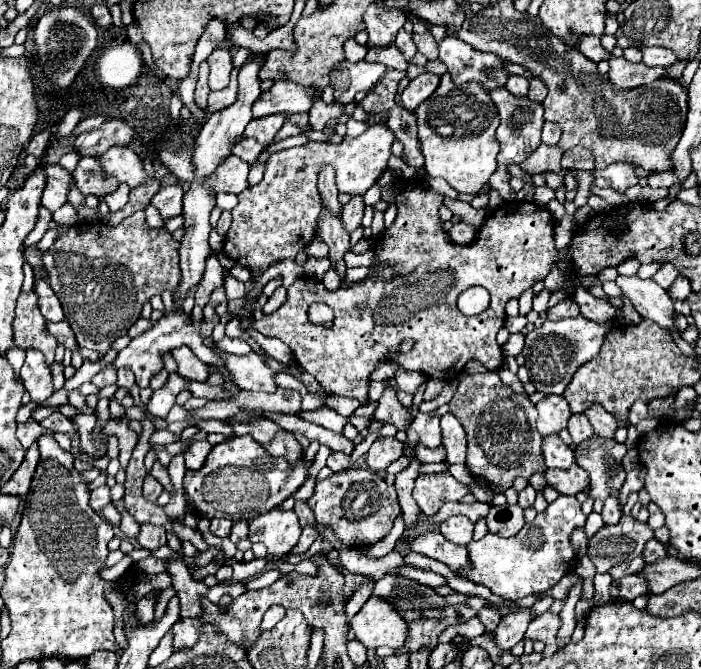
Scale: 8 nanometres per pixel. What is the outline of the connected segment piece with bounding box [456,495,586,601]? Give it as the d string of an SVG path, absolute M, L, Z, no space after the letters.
M558 495L556 501L552 501L546 511L538 513L536 519L532 523L526 523L518 535L514 537L500 537L500 535L494 535L494 533L486 533L480 541L470 541L466 545L468 549L468 569L460 569L456 571L460 577L466 577L474 583L480 583L480 585L486 585L488 589L492 589L492 593L496 595L502 595L502 597L508 597L512 601L516 599L522 599L530 593L544 593L548 591L550 587L554 587L572 567L572 561L574 561L574 549L570 545L570 533L574 527L582 527L586 523L586 515L582 513L580 509L580 501L574 497L574 495Z

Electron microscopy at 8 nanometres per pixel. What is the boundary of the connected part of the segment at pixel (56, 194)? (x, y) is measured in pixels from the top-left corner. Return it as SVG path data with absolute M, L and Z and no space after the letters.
M58 163L46 165L44 173L46 173L46 187L44 187L40 205L50 211L56 211L58 207L62 207L66 203L72 175Z

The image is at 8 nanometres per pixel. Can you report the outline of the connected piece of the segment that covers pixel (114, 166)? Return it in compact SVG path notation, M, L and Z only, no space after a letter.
M114 145L96 159L102 165L102 173L106 177L114 177L118 183L128 183L130 187L134 187L148 179L146 171L142 169L140 157L130 147Z

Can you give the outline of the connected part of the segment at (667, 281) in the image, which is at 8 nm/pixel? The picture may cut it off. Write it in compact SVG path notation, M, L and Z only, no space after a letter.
M664 263L660 269L658 269L658 273L652 277L660 287L664 287L664 289L670 289L670 285L674 283L674 279L678 277L678 267L676 265L672 265L672 263Z

